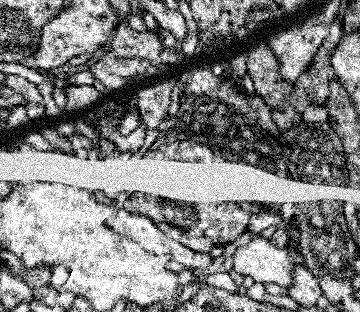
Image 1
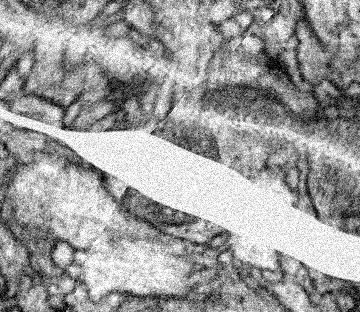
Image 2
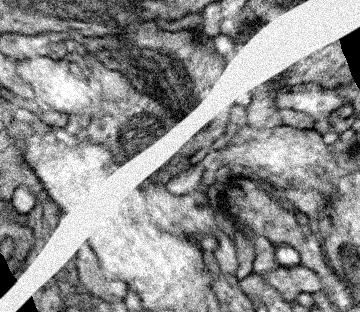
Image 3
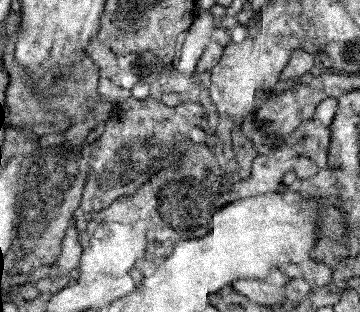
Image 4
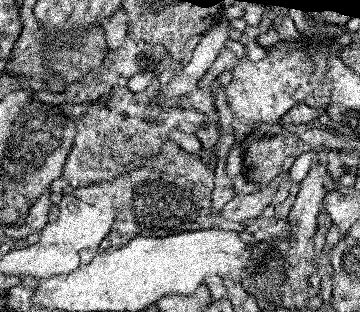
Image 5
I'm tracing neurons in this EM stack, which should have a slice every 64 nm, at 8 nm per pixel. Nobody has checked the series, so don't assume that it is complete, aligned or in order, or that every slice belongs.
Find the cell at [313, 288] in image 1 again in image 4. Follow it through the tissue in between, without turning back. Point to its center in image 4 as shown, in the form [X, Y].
[70, 259]

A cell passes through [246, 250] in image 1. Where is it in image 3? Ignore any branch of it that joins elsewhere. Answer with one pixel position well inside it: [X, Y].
[59, 88]

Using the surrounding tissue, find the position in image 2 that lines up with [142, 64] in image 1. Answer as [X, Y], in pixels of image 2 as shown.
[174, 5]

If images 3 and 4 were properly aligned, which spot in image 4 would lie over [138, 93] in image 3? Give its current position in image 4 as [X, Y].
[138, 195]

